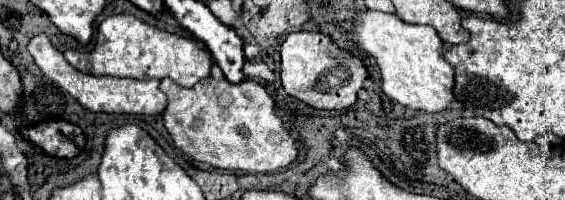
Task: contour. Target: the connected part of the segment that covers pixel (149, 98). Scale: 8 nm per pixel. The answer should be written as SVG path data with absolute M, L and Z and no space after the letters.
M38 34L30 40L28 44L28 52L32 54L34 62L38 64L38 68L42 68L42 72L54 80L56 84L60 84L60 88L64 88L72 98L76 98L86 110L90 112L106 112L106 114L146 114L146 116L162 116L164 108L166 108L166 96L162 94L160 80L130 80L130 78L110 78L110 76L86 76L82 72L78 72L76 68L72 68L66 60L64 54L58 52L46 34Z

